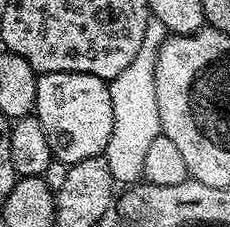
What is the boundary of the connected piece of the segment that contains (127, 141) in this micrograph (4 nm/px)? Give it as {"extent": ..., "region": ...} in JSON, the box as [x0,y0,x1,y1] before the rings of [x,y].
{"extent":[103,17,166,184],"region":[[[150,17],[147,32],[143,32],[143,44],[139,44],[139,52],[135,52],[135,60],[131,60],[131,64],[127,64],[127,68],[123,68],[123,72],[119,72],[119,76],[109,82],[113,135],[111,140],[107,140],[103,157],[107,168],[111,168],[114,183],[137,184],[142,181],[143,156],[151,140],[162,134],[159,100],[155,100],[155,64],[159,48],[166,37],[164,24],[158,18]]]}

